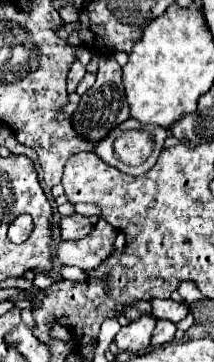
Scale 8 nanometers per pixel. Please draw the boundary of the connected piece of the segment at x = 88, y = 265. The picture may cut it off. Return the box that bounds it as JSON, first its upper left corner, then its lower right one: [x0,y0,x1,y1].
[56,219,118,271]

